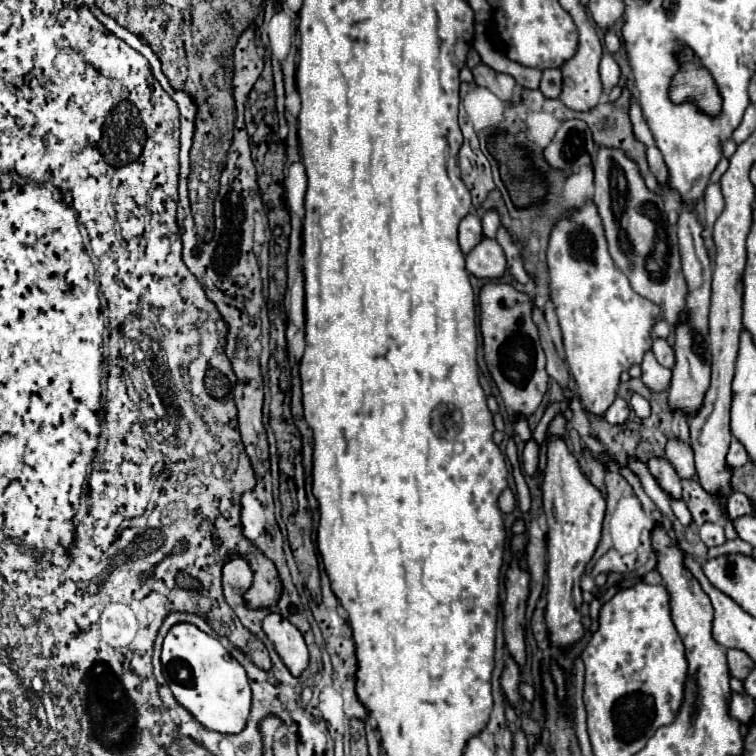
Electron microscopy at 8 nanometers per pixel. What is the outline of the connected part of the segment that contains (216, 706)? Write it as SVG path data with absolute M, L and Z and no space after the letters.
M189 622L175 624L175 626L171 626L171 630L165 636L161 662L163 662L163 674L169 682L173 696L177 698L177 702L181 706L185 706L205 728L221 732L221 734L237 734L245 728L249 708L251 708L249 680L247 680L243 666L221 646L221 642L217 638L201 632L195 624L189 624Z

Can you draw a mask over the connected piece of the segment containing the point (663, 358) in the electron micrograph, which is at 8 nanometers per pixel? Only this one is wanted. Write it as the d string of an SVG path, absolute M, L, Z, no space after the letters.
M655 338L653 342L653 354L657 358L657 362L669 370L675 368L675 352L673 352L673 346L671 342L663 340L663 338Z

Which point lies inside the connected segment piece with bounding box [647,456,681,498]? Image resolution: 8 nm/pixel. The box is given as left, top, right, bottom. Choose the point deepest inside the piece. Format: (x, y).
(660, 468)

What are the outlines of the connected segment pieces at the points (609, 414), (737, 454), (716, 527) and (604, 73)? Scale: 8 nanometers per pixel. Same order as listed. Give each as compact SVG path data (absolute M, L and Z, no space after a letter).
M617 396L617 398L613 400L613 404L607 408L607 412L603 414L603 418L605 418L609 424L621 424L621 422L627 420L627 416L629 416L629 404L627 404L621 396Z
M733 438L733 440L731 440L729 454L727 454L727 464L729 464L731 468L741 468L741 466L747 464L747 462L749 462L749 454L747 454L745 446L743 446L737 438Z
M703 524L699 534L701 534L701 540L705 542L705 546L721 546L721 544L725 544L725 534L723 534L721 524Z
M605 52L601 58L599 74L601 74L601 82L603 82L603 94L609 96L609 92L619 84L619 78L621 78L621 68L609 52Z

